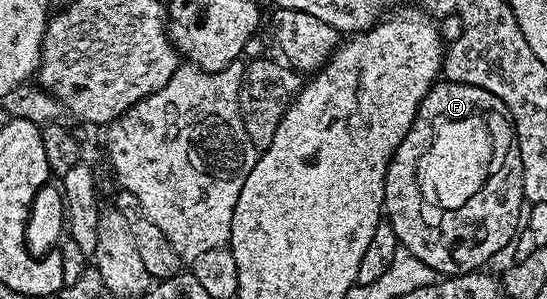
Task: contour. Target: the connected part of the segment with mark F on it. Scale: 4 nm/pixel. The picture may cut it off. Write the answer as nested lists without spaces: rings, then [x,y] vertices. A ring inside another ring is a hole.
[[[447,80],[437,81],[416,109],[414,124],[410,124],[410,132],[406,132],[406,136],[398,144],[386,172],[382,210],[386,221],[394,228],[397,243],[418,256],[418,260],[435,270],[437,275],[471,274],[487,267],[484,265],[499,250],[507,251],[513,245],[522,226],[522,211],[525,206],[522,152],[518,148],[516,126],[508,115],[506,104],[502,104],[498,96],[486,92],[486,88]],[[484,150],[488,150],[488,156],[480,158],[480,166],[484,166],[480,184],[462,204],[442,206],[430,202],[432,196],[446,196],[448,168],[470,166],[470,152]]]

